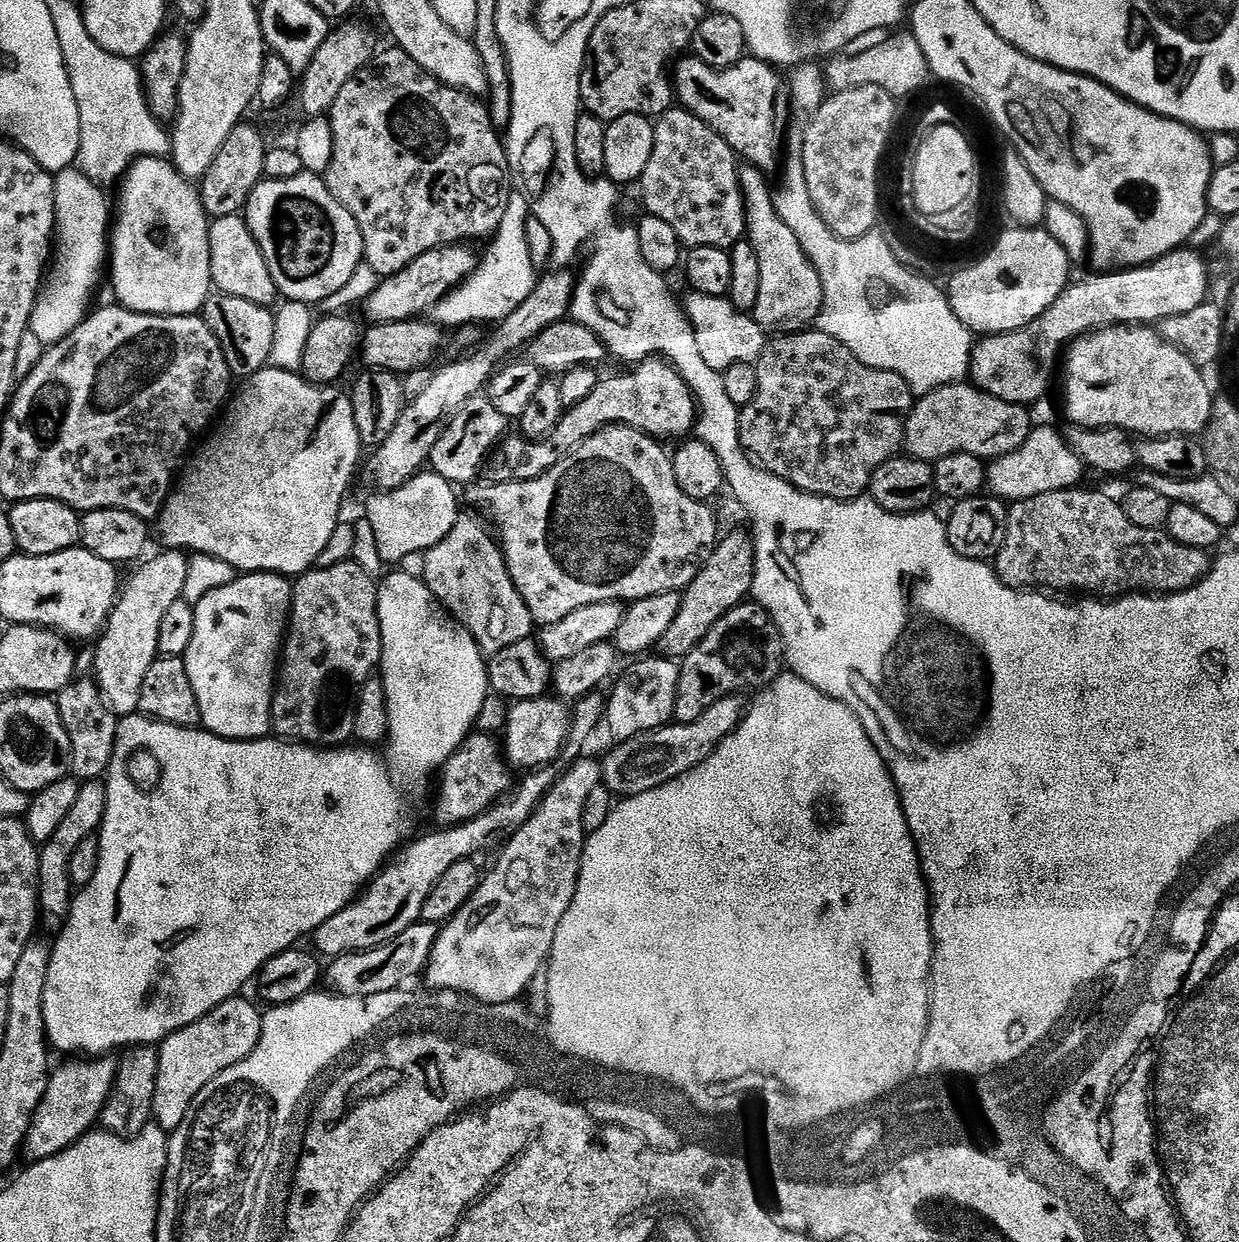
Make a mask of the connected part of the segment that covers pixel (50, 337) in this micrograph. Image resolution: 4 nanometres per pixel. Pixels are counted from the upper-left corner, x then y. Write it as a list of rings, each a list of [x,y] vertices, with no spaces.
[[[75,166],[70,168],[64,168],[62,171],[55,173],[54,176],[56,182],[56,226],[58,231],[58,250],[60,246],[60,253],[55,253],[54,256],[54,264],[56,260],[56,270],[51,271],[49,280],[47,283],[43,285],[42,291],[36,301],[36,309],[32,311],[32,323],[30,325],[30,336],[37,340],[38,343],[44,344],[43,346],[51,346],[57,344],[59,340],[62,338],[66,338],[77,328],[78,325],[84,321],[84,317],[86,315],[87,309],[86,306],[88,304],[88,299],[92,296],[92,291],[96,288],[96,282],[100,276],[100,268],[102,266],[102,260],[106,258],[106,247],[110,238],[110,204],[108,208],[108,200],[104,197],[105,189],[101,187],[101,185],[96,184],[90,178],[86,176],[86,174],[82,173]]]

